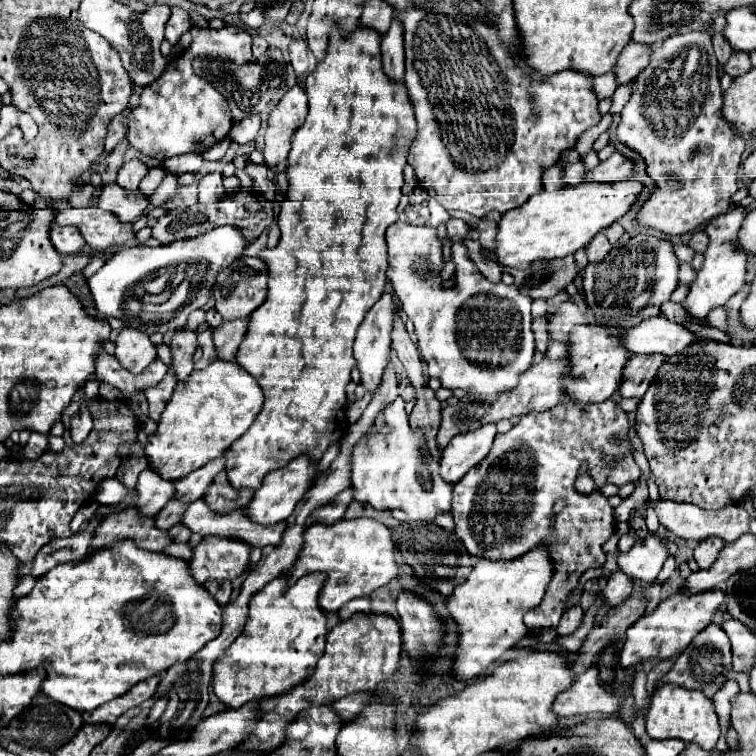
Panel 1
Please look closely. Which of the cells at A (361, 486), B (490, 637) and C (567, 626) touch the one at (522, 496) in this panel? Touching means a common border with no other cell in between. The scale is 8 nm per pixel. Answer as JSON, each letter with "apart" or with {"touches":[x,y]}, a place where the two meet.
{"A":{"touches":[451,498]},"B":{"touches":[546,586]},"C":{"touches":[560,618]}}

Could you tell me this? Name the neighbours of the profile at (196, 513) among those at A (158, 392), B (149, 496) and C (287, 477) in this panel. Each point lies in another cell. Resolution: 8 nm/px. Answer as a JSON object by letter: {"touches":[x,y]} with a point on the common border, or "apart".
{"A":"apart","B":"apart","C":{"touches":[260,523]}}

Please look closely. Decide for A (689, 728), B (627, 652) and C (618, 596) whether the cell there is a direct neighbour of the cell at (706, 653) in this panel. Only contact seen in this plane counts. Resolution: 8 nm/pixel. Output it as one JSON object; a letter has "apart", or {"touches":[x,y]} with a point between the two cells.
{"A":{"touches":[687,688]},"B":{"touches":[692,640]},"C":"apart"}

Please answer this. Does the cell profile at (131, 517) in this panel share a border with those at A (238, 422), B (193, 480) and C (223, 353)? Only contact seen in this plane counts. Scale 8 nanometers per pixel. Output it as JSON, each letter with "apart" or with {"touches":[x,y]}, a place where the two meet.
{"A":"apart","B":"apart","C":"apart"}

